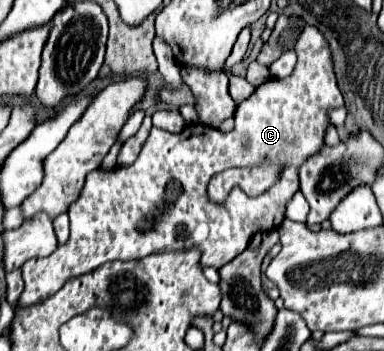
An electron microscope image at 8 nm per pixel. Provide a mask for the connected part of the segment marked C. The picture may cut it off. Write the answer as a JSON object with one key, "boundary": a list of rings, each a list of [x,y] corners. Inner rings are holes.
{"boundary":[[[307,25],[297,41],[297,67],[291,77],[287,79],[269,79],[255,93],[245,99],[235,111],[235,129],[229,133],[221,133],[219,129],[205,127],[201,123],[187,125],[181,133],[169,133],[163,129],[153,127],[149,133],[147,143],[143,145],[141,155],[131,167],[113,167],[111,171],[95,169],[87,175],[87,183],[81,191],[81,197],[69,207],[71,219],[71,237],[65,245],[59,245],[49,257],[43,259],[29,259],[23,269],[25,289],[19,297],[21,307],[35,305],[47,297],[51,297],[59,287],[63,287],[69,279],[89,273],[103,263],[109,261],[133,261],[143,259],[153,253],[165,251],[183,251],[195,247],[193,229],[197,223],[209,225],[209,237],[199,245],[201,249],[201,263],[205,267],[223,267],[233,261],[239,253],[243,253],[255,233],[277,229],[285,219],[285,205],[291,197],[299,191],[299,175],[297,169],[303,161],[307,161],[315,149],[323,145],[325,129],[331,125],[327,113],[331,109],[343,107],[343,95],[337,87],[337,79],[333,73],[331,51],[317,27]],[[261,161],[273,161],[283,167],[279,183],[275,183],[269,191],[261,197],[248,197],[239,187],[235,187],[227,197],[225,203],[213,203],[207,197],[207,183],[213,175],[221,173],[229,167],[253,167]]]}

